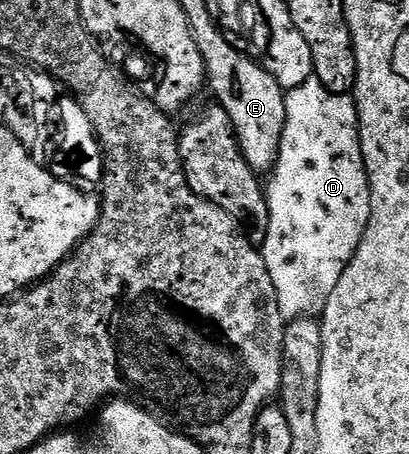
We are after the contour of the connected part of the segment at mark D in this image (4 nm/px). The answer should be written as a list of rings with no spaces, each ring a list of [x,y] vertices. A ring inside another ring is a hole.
[[[316,78],[289,89],[286,92],[286,121],[284,122],[284,134],[278,151],[278,161],[274,163],[268,179],[264,184],[266,209],[268,210],[268,230],[261,237],[260,251],[264,262],[268,266],[268,278],[272,278],[272,286],[276,290],[276,302],[280,306],[280,314],[283,320],[287,322],[303,318],[321,317],[332,290],[336,290],[336,282],[340,282],[346,265],[350,263],[350,259],[356,254],[364,230],[370,221],[370,183],[366,177],[366,167],[362,161],[362,147],[358,137],[358,105],[354,103],[353,95],[332,94]]]

